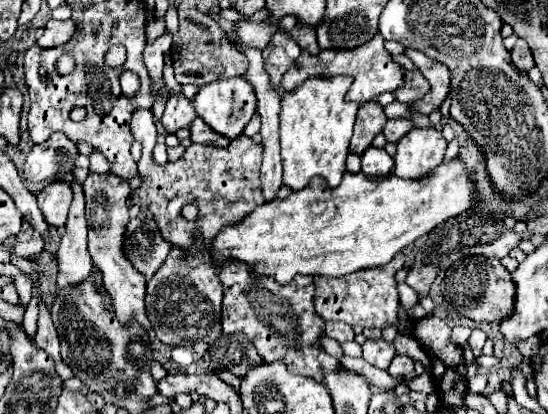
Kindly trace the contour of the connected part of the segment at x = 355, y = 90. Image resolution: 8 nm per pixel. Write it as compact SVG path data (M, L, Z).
M376 33L368 43L360 45L360 47L354 47L354 49L344 49L344 51L322 49L318 55L310 55L308 51L302 51L302 55L296 59L296 63L288 69L288 75L284 75L284 83L282 83L280 91L282 93L292 91L302 81L306 81L308 77L314 77L314 75L328 75L328 77L332 77L332 75L352 75L354 83L352 83L346 99L356 101L356 103L372 101L384 91L400 89L402 83L404 83L404 69L384 49L384 37L380 33Z

